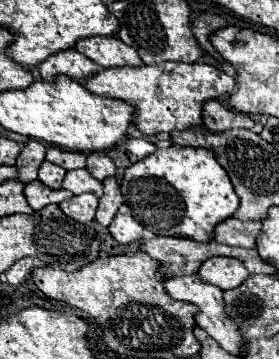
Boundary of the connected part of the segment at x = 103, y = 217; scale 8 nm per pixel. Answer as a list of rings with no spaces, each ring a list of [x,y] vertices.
[[[108,177],[102,183],[104,183],[104,195],[100,197],[100,203],[96,209],[96,221],[100,225],[108,227],[110,221],[114,219],[118,207],[122,205],[122,195],[120,195],[120,187],[118,187],[114,177]]]

